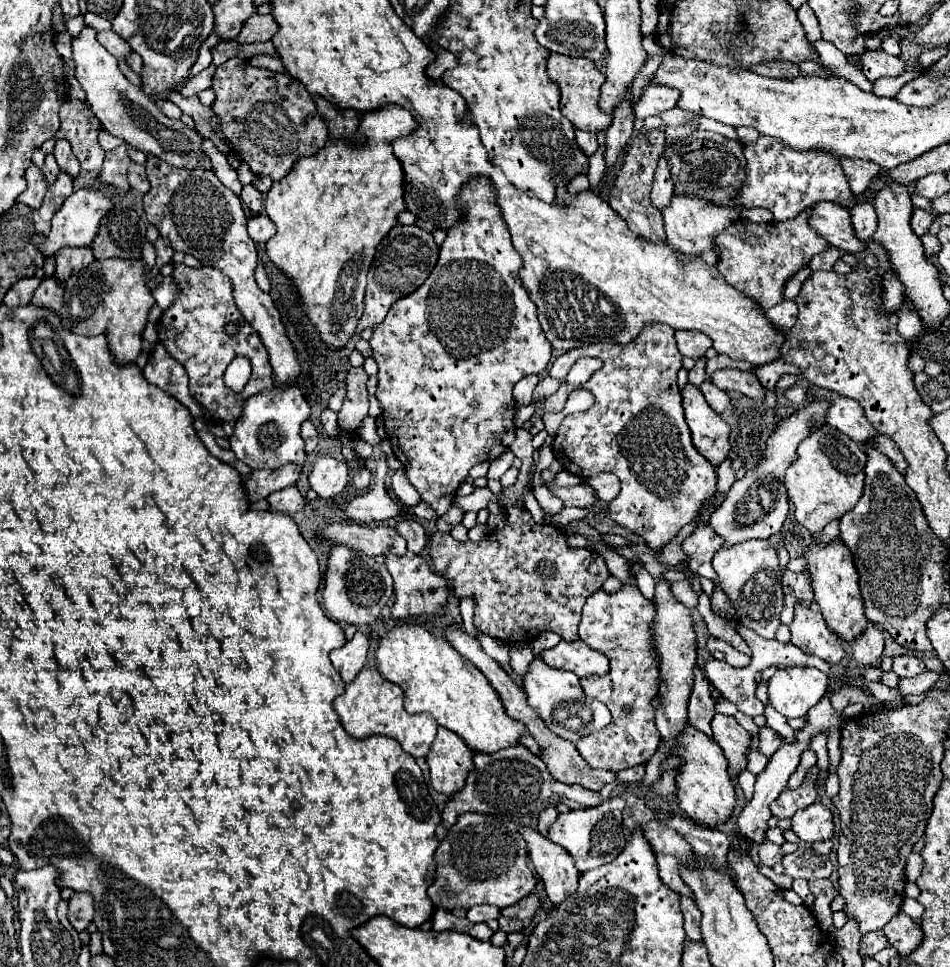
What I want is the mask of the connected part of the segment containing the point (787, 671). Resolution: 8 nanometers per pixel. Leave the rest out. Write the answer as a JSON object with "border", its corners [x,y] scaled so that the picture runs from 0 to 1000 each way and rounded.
{"border":[[[825,690],[808,704],[808,725],[817,735],[832,741],[844,741],[872,715],[872,698],[857,690]]]}

